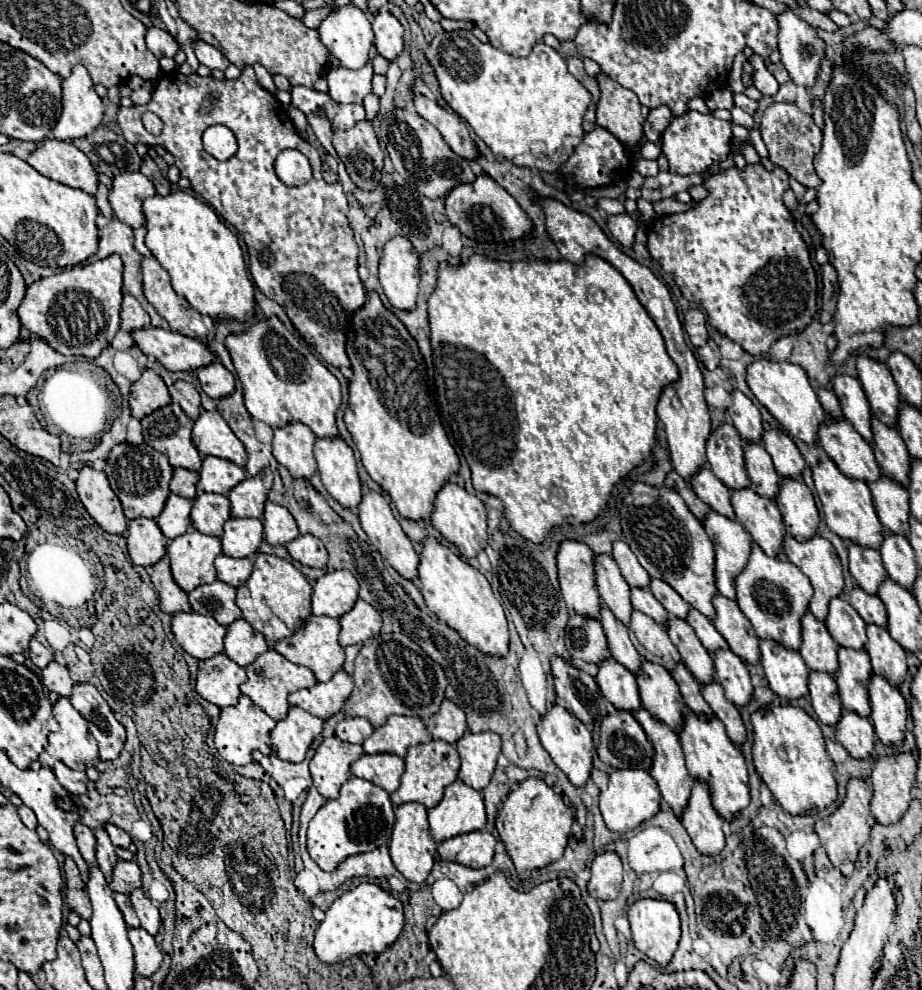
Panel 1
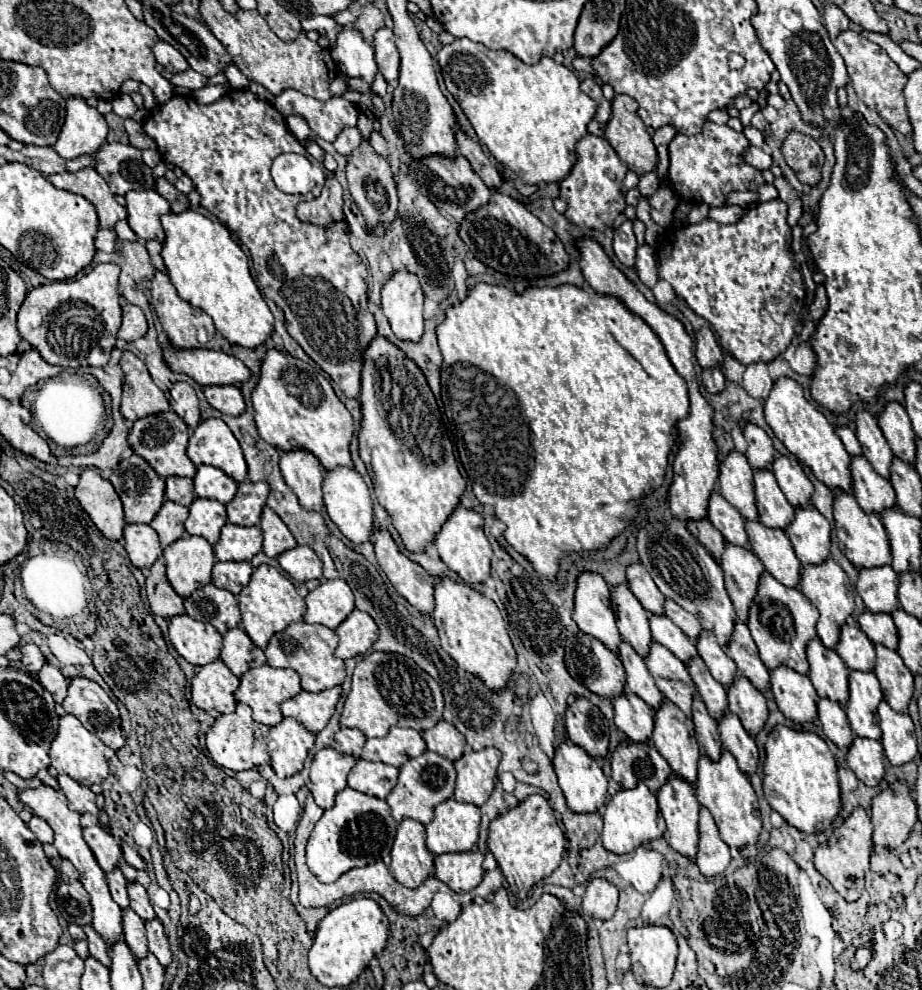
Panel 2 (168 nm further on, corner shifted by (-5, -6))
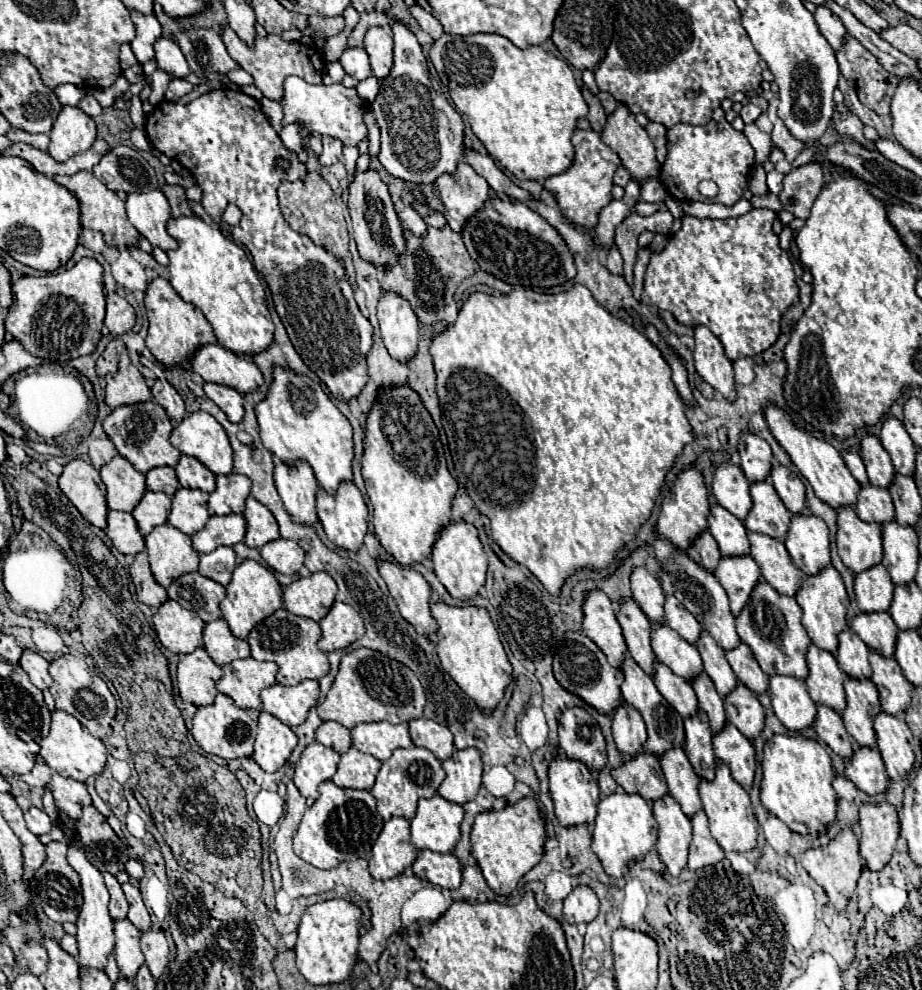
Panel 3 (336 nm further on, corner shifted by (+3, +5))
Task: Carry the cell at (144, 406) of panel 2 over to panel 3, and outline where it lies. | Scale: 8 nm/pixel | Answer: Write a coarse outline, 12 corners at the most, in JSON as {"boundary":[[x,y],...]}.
{"boundary":[[121,338],[107,344],[97,374],[109,408],[151,400]]}

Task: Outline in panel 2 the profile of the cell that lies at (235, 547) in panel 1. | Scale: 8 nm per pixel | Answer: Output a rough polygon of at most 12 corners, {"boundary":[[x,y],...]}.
{"boundary":[[227,523],[217,561],[249,561],[263,547],[259,527]]}

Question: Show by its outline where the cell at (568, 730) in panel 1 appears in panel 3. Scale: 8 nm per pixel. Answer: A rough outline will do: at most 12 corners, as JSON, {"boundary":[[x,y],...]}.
{"boundary":[[581,760],[549,764],[549,792],[563,826],[589,824],[601,800]]}

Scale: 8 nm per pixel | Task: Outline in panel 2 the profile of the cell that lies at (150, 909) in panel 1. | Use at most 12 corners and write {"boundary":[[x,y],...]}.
{"boundary":[[159,919],[145,923],[149,951],[167,969],[173,955]]}

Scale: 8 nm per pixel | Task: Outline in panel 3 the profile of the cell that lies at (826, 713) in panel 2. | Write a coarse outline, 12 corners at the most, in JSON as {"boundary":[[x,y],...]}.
{"boundary":[[819,704],[813,728],[841,758],[853,754],[851,736],[833,708]]}

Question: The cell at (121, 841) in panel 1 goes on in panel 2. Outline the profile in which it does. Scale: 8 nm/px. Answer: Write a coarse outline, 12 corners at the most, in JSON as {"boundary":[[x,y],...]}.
{"boundary":[[125,841],[123,847],[123,859],[131,867],[143,871],[145,861],[133,851]]}

